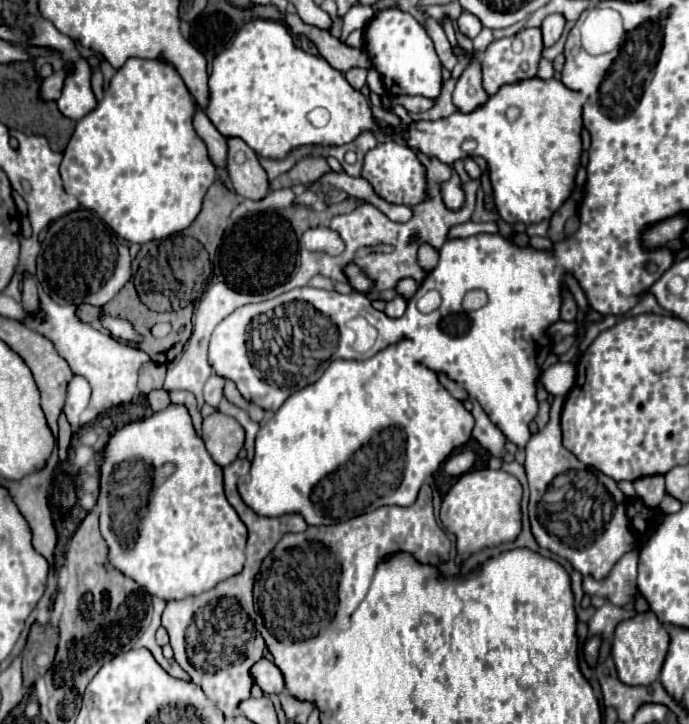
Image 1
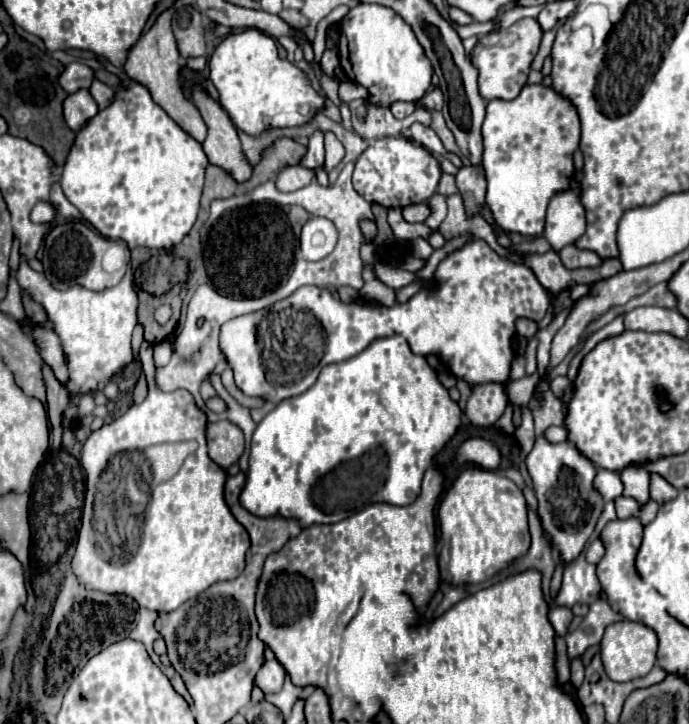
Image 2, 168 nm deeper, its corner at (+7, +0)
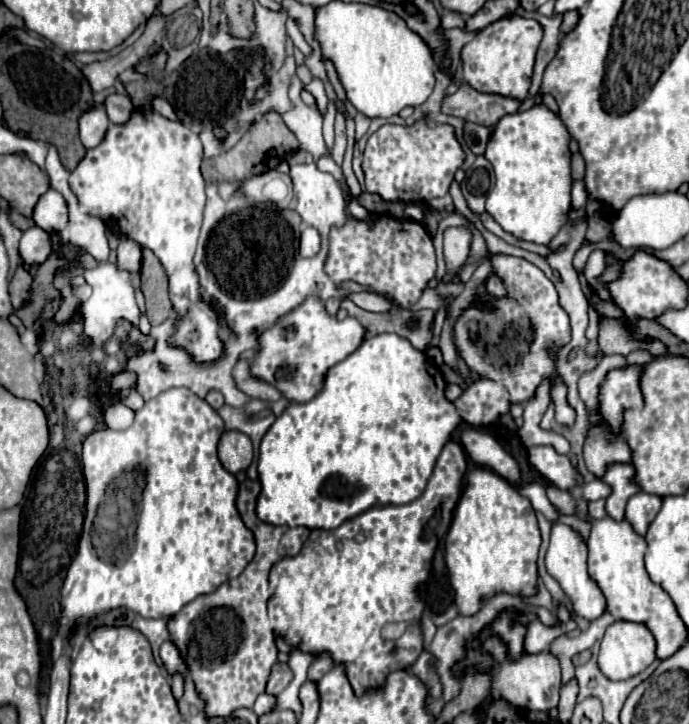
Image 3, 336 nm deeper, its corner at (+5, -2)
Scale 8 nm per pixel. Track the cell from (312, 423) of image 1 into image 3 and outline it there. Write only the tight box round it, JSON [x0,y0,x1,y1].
[256,333,460,529]

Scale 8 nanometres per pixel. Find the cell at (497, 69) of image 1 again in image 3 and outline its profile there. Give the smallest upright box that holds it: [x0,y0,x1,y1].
[462,17,542,101]

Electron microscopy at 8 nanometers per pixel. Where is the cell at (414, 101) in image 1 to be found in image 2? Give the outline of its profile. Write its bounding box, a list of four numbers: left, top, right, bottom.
[420,89,444,111]

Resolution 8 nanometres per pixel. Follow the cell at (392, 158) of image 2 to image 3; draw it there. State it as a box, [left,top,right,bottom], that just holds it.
[362,121,464,203]

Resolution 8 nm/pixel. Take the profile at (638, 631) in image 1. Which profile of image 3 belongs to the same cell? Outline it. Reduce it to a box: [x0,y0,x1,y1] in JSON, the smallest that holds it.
[598,621,656,681]

